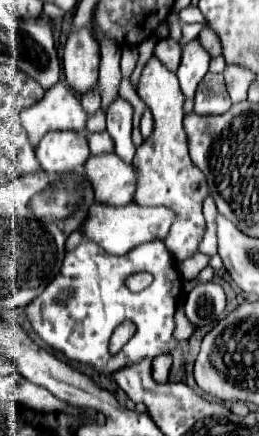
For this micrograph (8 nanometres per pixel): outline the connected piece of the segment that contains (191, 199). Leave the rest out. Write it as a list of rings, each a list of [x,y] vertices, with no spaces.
[[[155,56],[145,64],[139,84],[139,98],[153,112],[153,132],[151,136],[137,148],[133,164],[139,168],[139,192],[135,192],[135,202],[143,206],[167,206],[177,212],[175,224],[171,226],[169,238],[164,240],[169,253],[177,262],[192,257],[197,252],[197,244],[205,232],[205,218],[201,212],[201,204],[207,196],[205,176],[195,168],[187,152],[187,140],[183,132],[183,92],[179,88],[175,72],[163,66]]]

